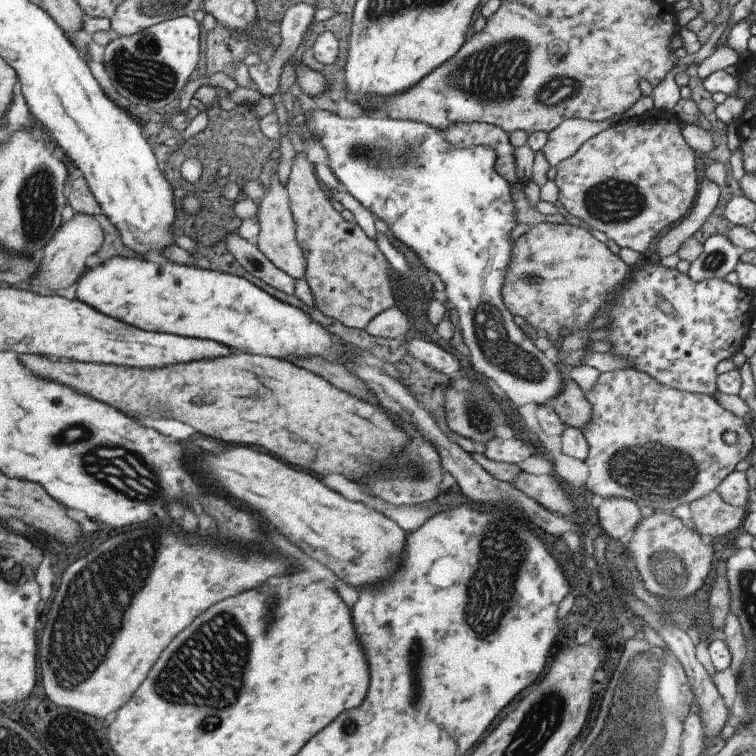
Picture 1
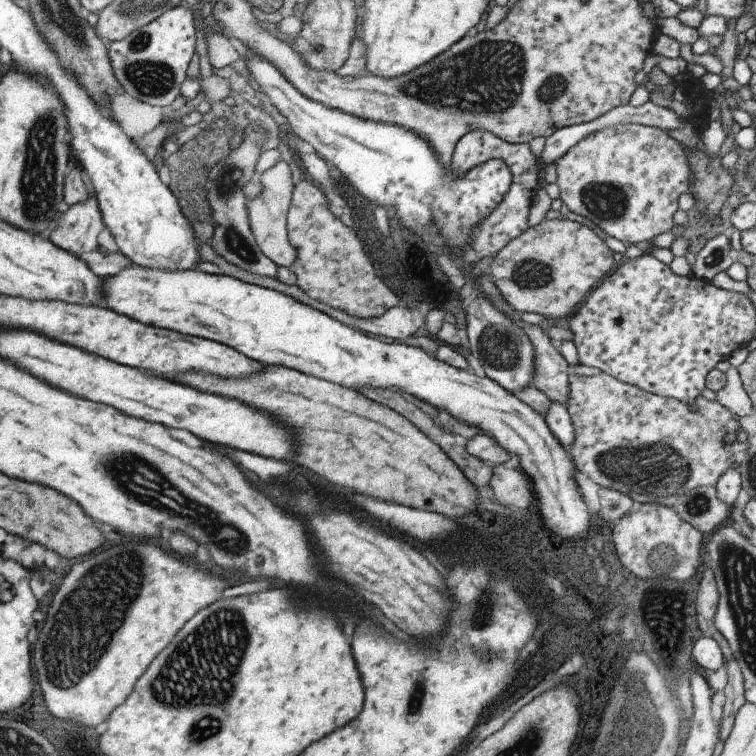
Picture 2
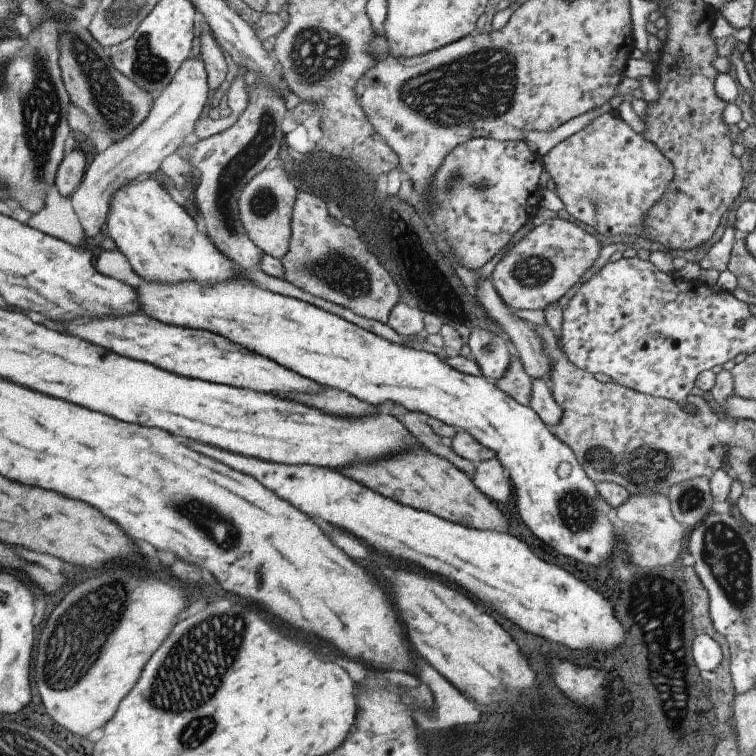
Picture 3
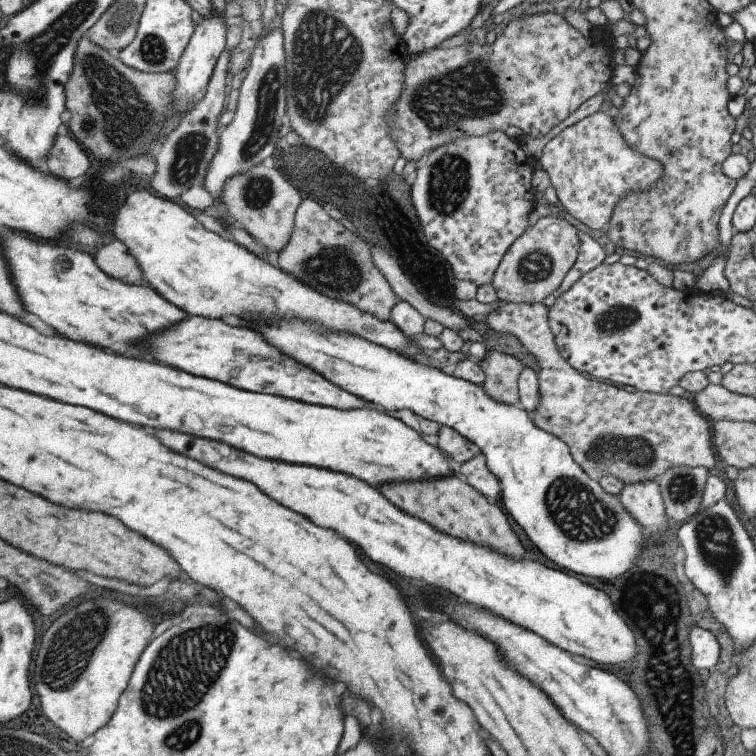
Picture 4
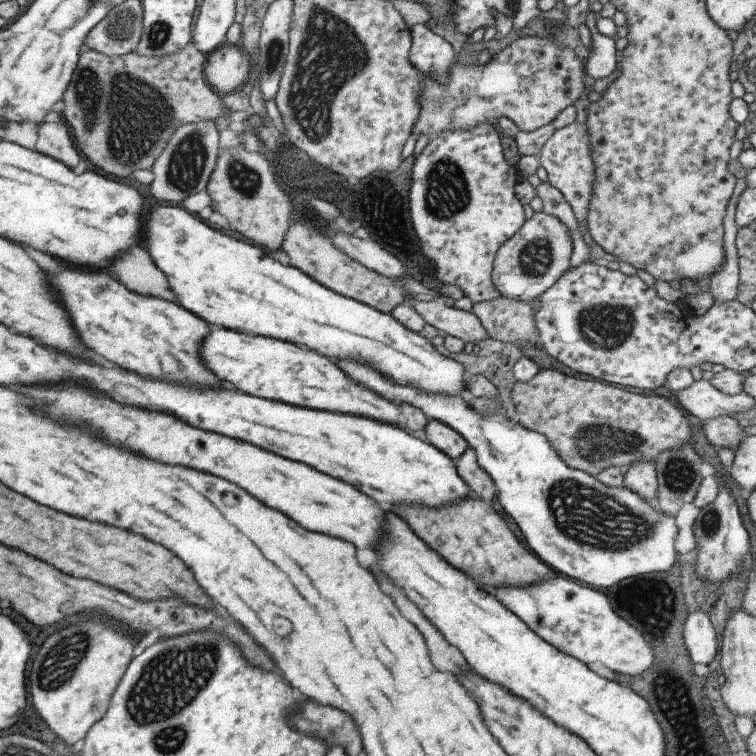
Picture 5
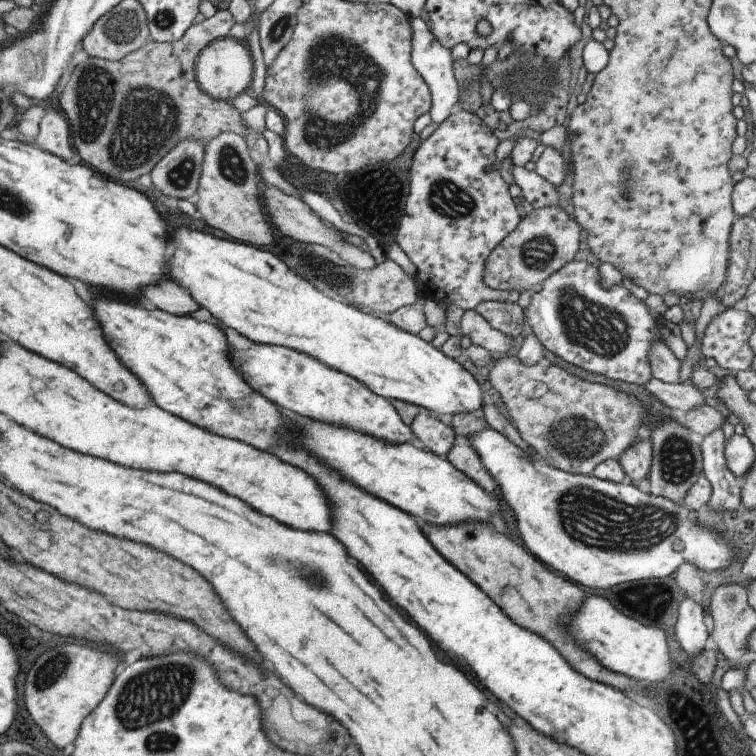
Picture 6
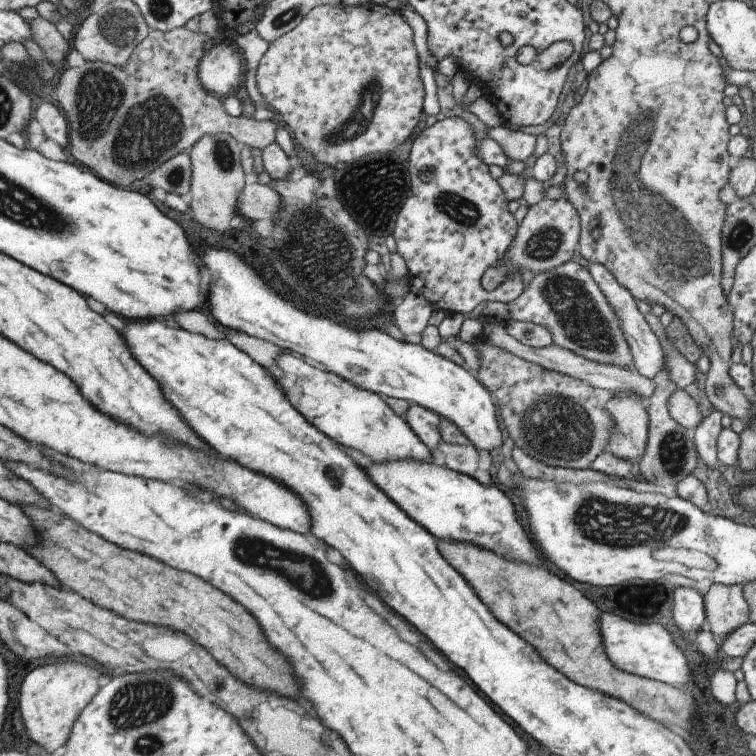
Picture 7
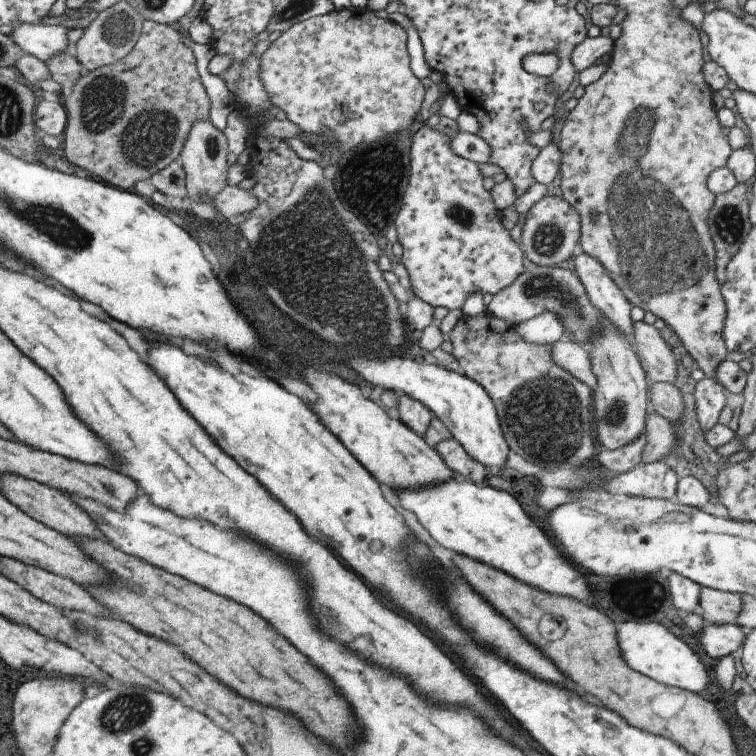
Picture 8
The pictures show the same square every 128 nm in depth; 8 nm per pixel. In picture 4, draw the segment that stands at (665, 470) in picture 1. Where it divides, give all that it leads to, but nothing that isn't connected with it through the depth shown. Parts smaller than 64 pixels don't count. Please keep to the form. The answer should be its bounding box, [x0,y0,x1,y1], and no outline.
[482,301,718,484]

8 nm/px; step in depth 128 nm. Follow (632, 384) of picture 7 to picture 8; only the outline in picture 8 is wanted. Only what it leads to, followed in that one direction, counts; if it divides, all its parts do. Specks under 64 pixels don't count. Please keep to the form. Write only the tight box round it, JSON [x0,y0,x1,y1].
[549,341,596,389]

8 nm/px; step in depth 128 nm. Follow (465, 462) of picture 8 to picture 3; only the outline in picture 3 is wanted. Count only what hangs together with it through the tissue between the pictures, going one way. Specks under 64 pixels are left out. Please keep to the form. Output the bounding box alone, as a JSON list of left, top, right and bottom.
[470,457,512,502]

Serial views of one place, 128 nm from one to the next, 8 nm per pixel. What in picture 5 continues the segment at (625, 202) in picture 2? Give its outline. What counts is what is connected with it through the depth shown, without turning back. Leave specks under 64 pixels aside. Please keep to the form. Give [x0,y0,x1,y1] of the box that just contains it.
[538,122,594,222]

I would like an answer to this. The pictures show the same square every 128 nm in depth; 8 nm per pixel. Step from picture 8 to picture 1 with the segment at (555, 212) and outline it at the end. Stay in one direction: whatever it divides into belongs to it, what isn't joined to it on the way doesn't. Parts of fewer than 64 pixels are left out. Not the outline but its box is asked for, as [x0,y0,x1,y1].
[500,222,628,368]

